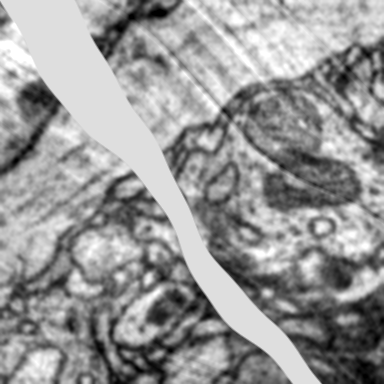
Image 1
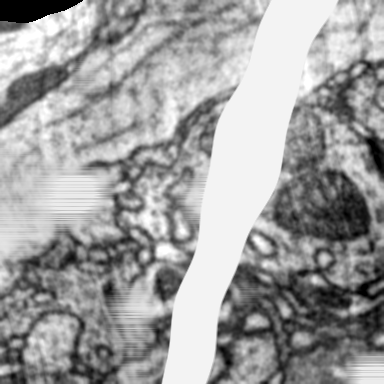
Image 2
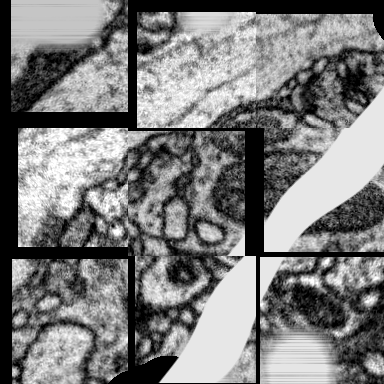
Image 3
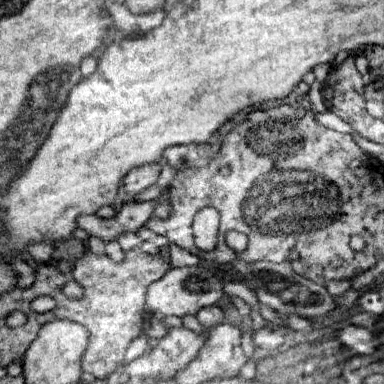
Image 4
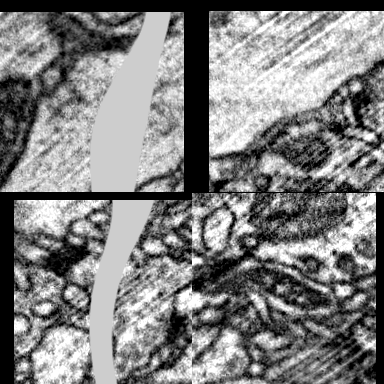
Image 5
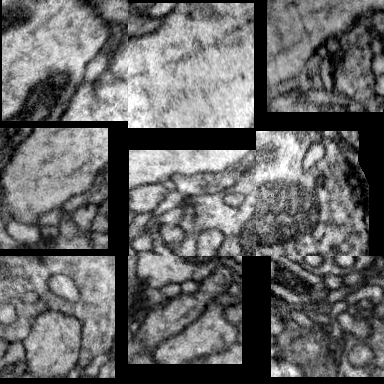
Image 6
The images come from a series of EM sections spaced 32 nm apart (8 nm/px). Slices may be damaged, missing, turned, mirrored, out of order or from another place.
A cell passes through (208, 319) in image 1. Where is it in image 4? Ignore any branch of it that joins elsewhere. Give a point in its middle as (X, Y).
(207, 317)

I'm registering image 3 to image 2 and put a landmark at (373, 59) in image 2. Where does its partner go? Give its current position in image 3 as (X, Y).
(332, 53)

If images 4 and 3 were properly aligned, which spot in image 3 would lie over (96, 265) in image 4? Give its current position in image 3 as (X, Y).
(101, 241)

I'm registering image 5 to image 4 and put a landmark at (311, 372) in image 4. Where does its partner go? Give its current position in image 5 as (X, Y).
(326, 375)

